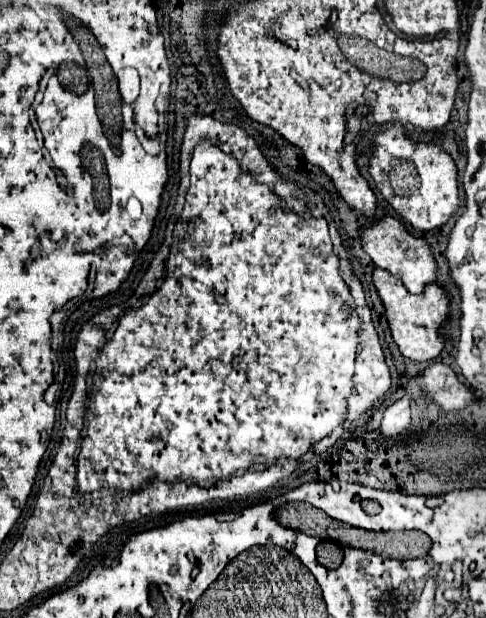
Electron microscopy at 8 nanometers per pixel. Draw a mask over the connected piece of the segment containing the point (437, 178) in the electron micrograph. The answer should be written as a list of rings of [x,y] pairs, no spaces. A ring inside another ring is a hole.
[[[392,126],[376,136],[374,154],[370,156],[370,174],[384,200],[416,230],[434,230],[450,220],[460,208],[458,170],[450,154],[432,144],[414,144],[406,138],[402,126]],[[400,158],[400,174],[390,174],[390,162]]]

